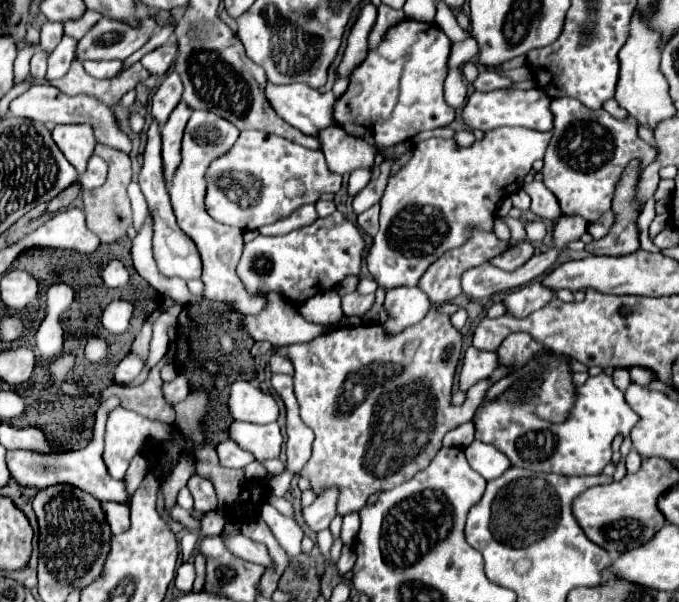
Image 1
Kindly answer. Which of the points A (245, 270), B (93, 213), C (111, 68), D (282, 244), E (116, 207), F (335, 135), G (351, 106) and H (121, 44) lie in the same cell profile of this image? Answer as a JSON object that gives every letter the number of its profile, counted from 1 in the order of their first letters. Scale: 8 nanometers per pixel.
{"A":1,"B":2,"C":3,"D":1,"E":2,"F":4,"G":5,"H":6}

